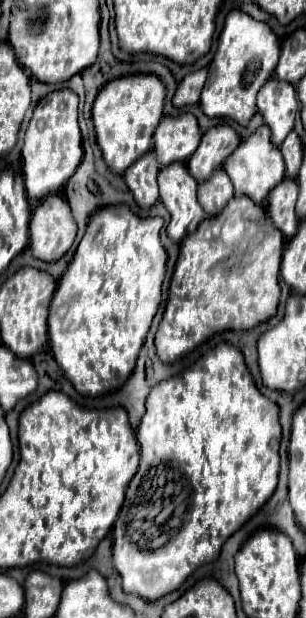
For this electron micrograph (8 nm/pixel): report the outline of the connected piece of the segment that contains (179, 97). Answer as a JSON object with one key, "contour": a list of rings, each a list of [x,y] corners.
{"contour":[[[196,70],[196,72],[190,72],[178,86],[174,98],[172,98],[172,104],[176,108],[182,108],[182,106],[190,106],[190,104],[198,104],[200,100],[200,92],[204,88],[204,82],[206,82],[206,70]]]}

